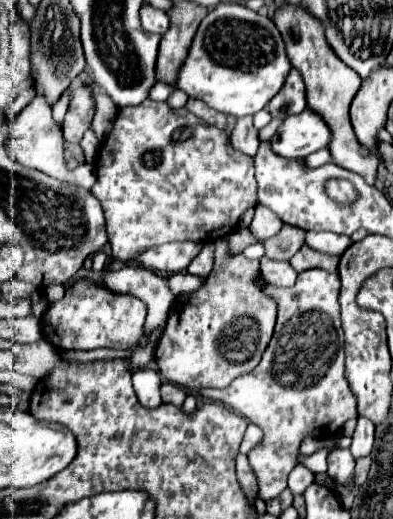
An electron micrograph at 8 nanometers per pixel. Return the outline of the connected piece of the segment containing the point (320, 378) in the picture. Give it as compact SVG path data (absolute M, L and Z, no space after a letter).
M306 270L298 274L298 280L288 290L274 290L274 286L266 284L264 278L258 278L258 284L262 286L262 292L276 300L278 306L278 320L274 336L260 360L260 364L248 372L238 376L228 388L214 390L206 388L200 390L202 398L210 398L214 402L226 404L232 412L238 416L254 422L262 430L262 440L248 452L250 466L256 474L258 488L262 500L276 498L286 488L286 478L290 470L296 466L294 458L298 454L298 448L306 436L318 436L320 430L324 430L324 438L334 436L346 420L356 418L356 398L352 396L348 382L344 378L344 332L340 324L340 304L338 304L338 292L340 292L340 278L338 274L330 274L324 270Z

